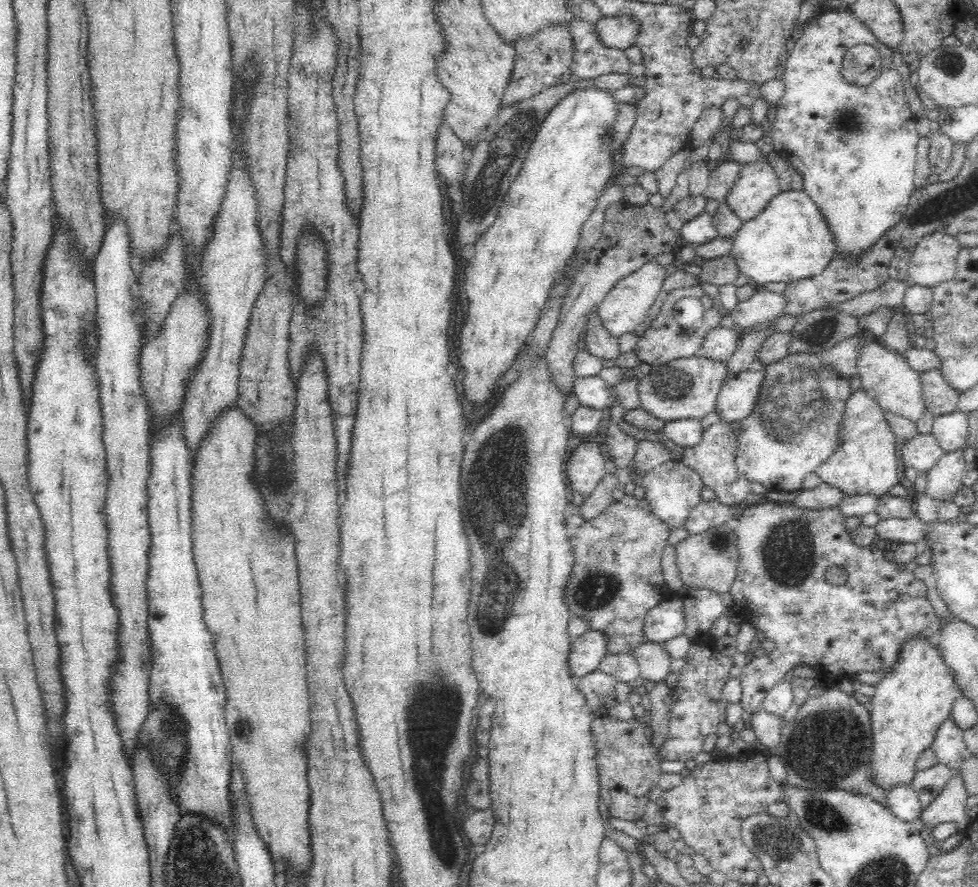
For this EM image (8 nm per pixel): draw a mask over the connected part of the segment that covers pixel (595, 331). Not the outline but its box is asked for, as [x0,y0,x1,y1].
[584,313,624,363]

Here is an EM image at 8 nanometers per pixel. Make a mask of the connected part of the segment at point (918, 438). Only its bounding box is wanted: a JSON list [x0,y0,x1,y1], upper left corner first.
[902,432,945,476]

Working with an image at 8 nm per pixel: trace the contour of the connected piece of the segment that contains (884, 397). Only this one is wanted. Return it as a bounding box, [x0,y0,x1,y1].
[856,341,927,424]

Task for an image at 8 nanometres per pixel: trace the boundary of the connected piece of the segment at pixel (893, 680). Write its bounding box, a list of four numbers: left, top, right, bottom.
[868,635,960,790]

